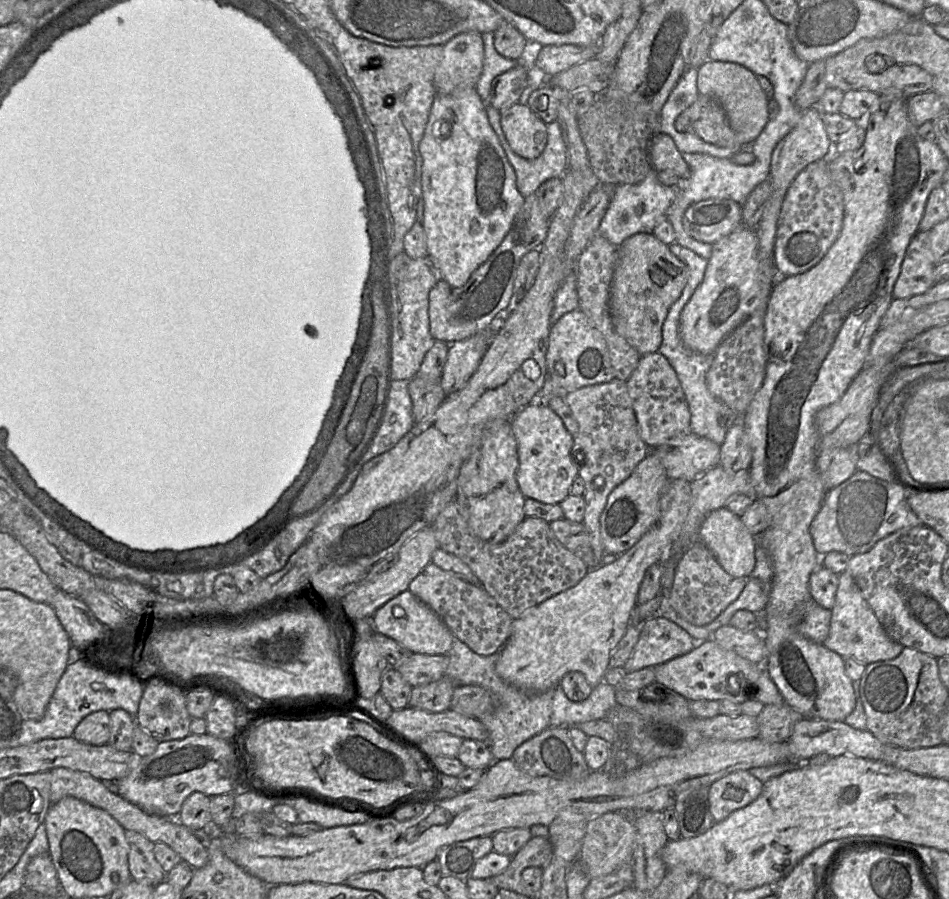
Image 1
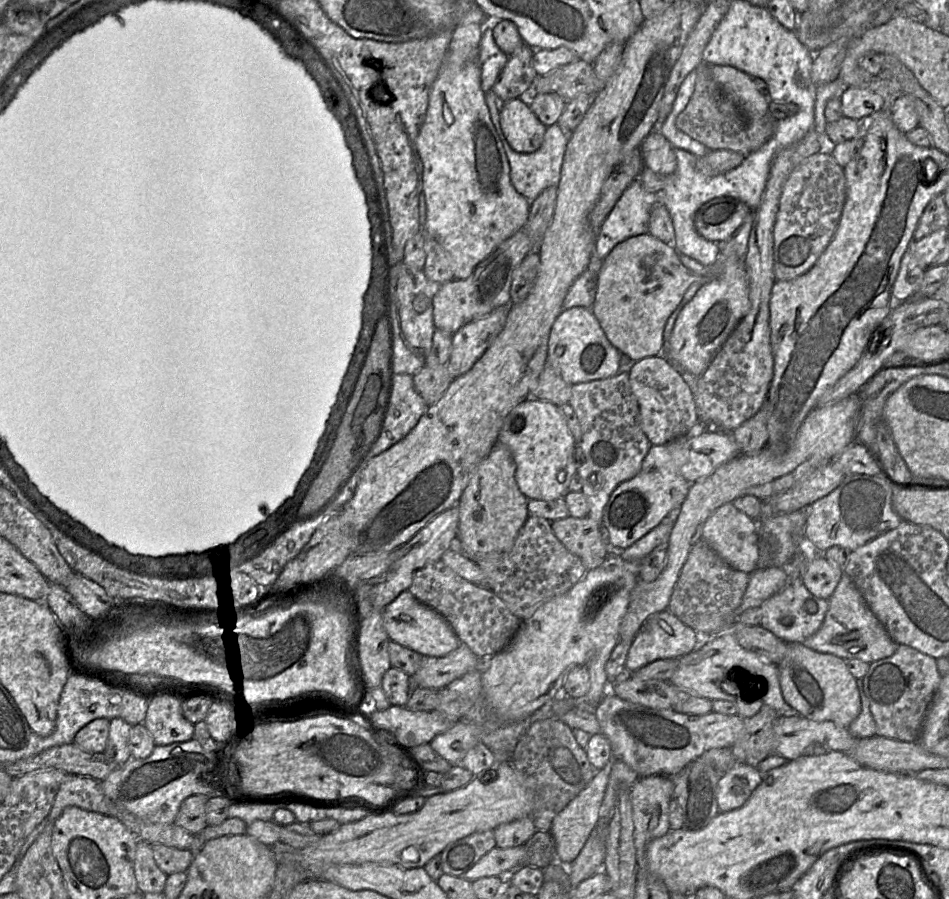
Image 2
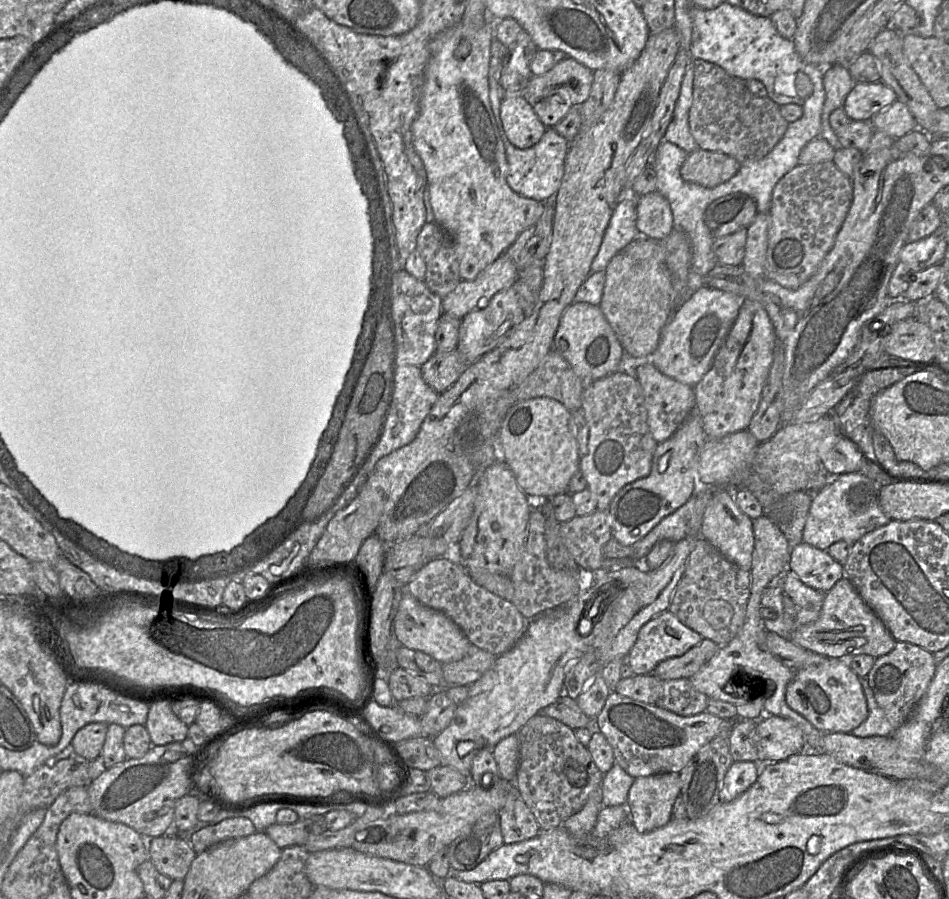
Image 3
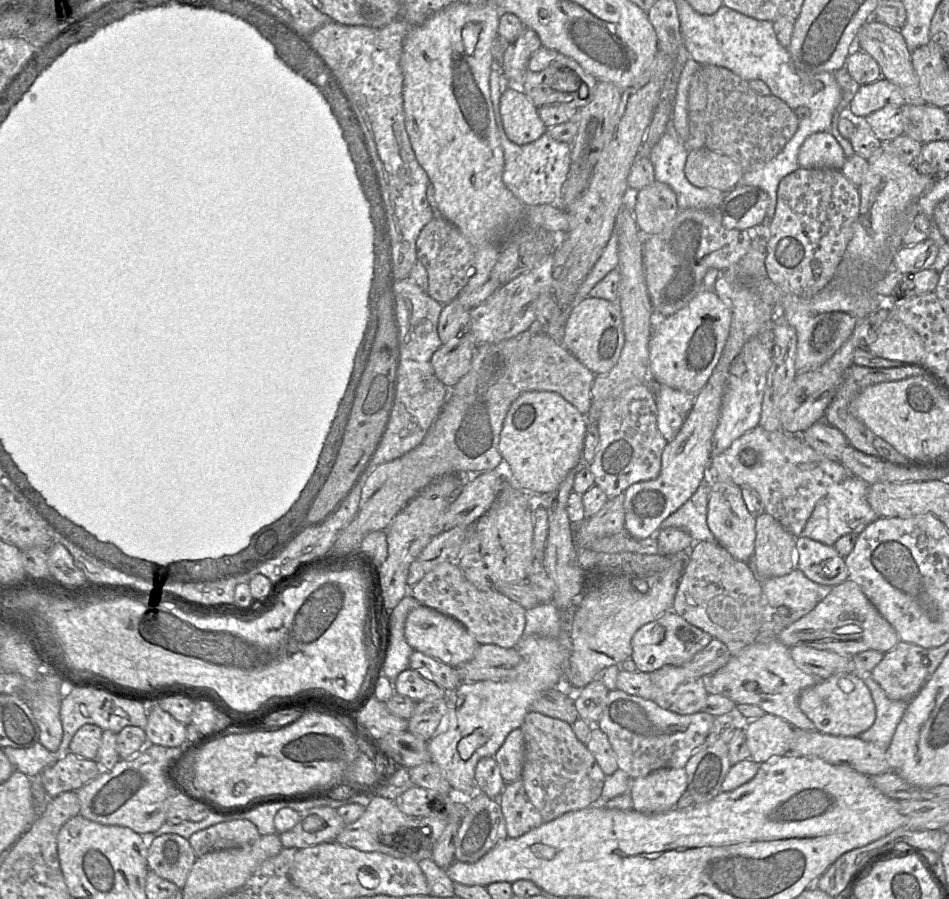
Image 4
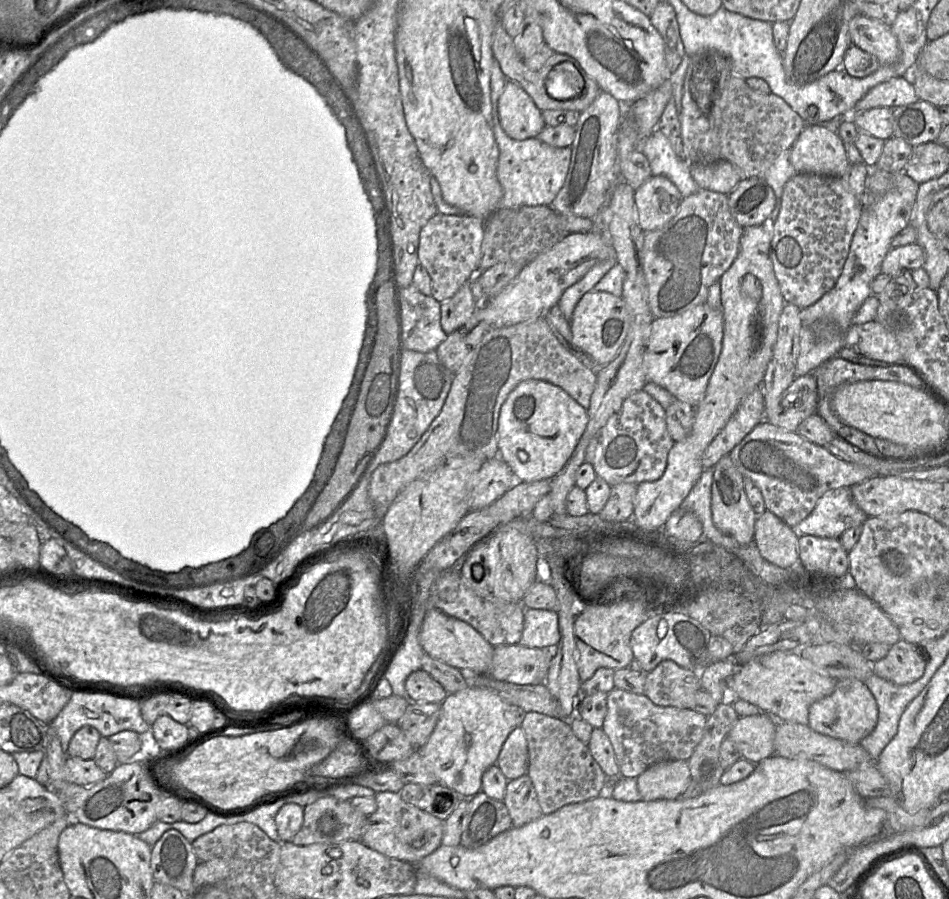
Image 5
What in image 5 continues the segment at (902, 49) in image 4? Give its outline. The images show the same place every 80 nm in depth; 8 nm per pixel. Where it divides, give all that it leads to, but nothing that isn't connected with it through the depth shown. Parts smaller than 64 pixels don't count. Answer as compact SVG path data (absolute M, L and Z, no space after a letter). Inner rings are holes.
M863 15L849 23L851 43L874 55L880 65L895 64L901 55L900 46L890 26Z

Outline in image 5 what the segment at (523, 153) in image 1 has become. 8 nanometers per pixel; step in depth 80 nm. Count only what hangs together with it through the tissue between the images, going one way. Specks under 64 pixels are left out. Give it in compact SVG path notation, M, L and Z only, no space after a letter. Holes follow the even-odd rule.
M507 80L498 98L501 128L513 140L536 137L545 127L541 111L514 81Z

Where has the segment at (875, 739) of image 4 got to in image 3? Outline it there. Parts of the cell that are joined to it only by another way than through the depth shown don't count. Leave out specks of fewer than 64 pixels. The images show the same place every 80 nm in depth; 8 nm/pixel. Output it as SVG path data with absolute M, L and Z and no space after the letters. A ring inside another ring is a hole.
M860 677L860 683L867 701L867 719L855 728L851 734L856 737L865 738L870 736L891 736L893 727L887 720L884 711L878 706L874 698L872 689L865 677Z

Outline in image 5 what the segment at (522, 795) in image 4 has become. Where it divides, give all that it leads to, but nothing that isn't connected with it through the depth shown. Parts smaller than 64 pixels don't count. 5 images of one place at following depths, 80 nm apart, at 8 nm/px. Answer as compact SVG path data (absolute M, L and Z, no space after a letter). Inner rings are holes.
M527 774L508 781L503 803L509 811L512 827L521 827L543 815L537 793Z

